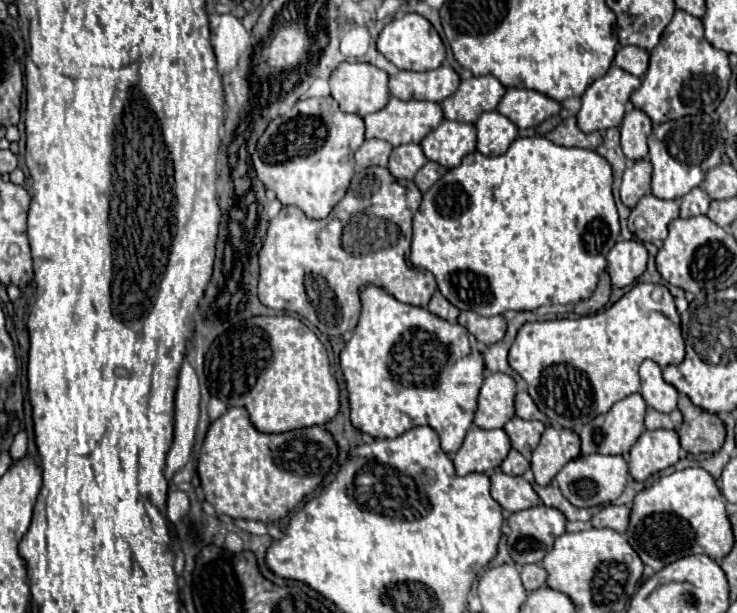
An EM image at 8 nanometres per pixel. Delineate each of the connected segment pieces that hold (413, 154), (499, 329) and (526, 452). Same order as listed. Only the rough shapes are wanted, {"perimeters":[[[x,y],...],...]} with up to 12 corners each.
{"perimeters":[[[419,144],[393,148],[389,172],[413,180],[427,162]],[[463,310],[459,324],[491,346],[505,336],[503,316],[479,316]],[[511,418],[505,432],[527,460],[545,430],[539,420]]]}

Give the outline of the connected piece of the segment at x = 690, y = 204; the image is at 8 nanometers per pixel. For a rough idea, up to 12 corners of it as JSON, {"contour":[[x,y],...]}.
{"contour":[[703,188],[681,198],[681,218],[705,214],[711,198]]}

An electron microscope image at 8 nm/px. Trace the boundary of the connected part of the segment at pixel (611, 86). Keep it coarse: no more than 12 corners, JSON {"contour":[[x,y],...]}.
{"contour":[[611,66],[581,96],[577,124],[605,132],[621,124],[639,76]]}

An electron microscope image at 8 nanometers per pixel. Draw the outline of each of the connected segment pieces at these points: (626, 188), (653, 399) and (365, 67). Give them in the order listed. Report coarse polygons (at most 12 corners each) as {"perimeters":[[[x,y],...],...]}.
{"perimeters":[[[651,162],[625,170],[621,200],[633,208],[651,192]],[[659,364],[639,368],[641,396],[659,412],[677,408],[677,390],[663,380]],[[343,62],[331,96],[365,116],[389,100],[389,74],[369,62]]]}

